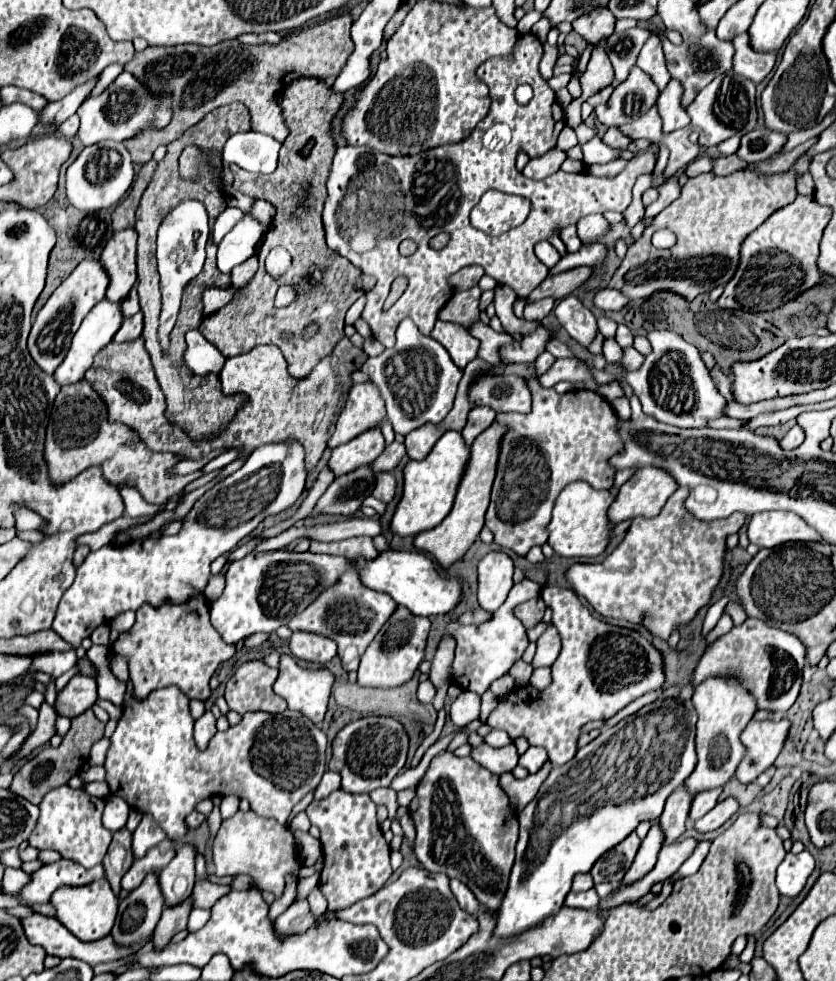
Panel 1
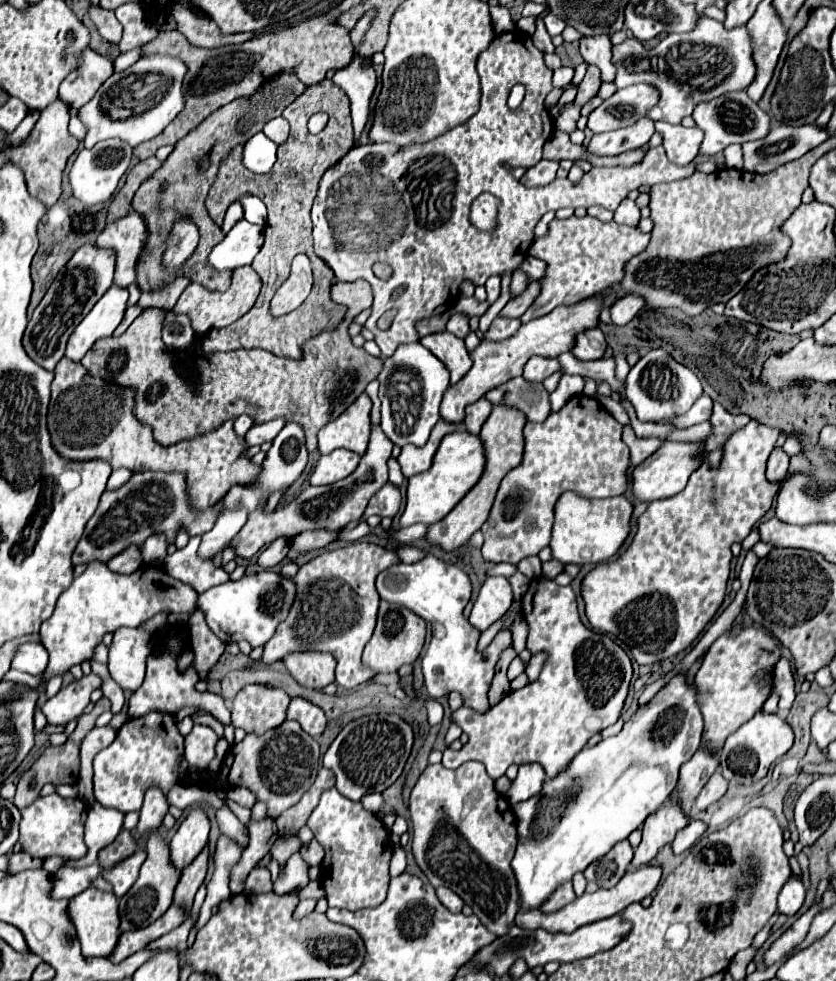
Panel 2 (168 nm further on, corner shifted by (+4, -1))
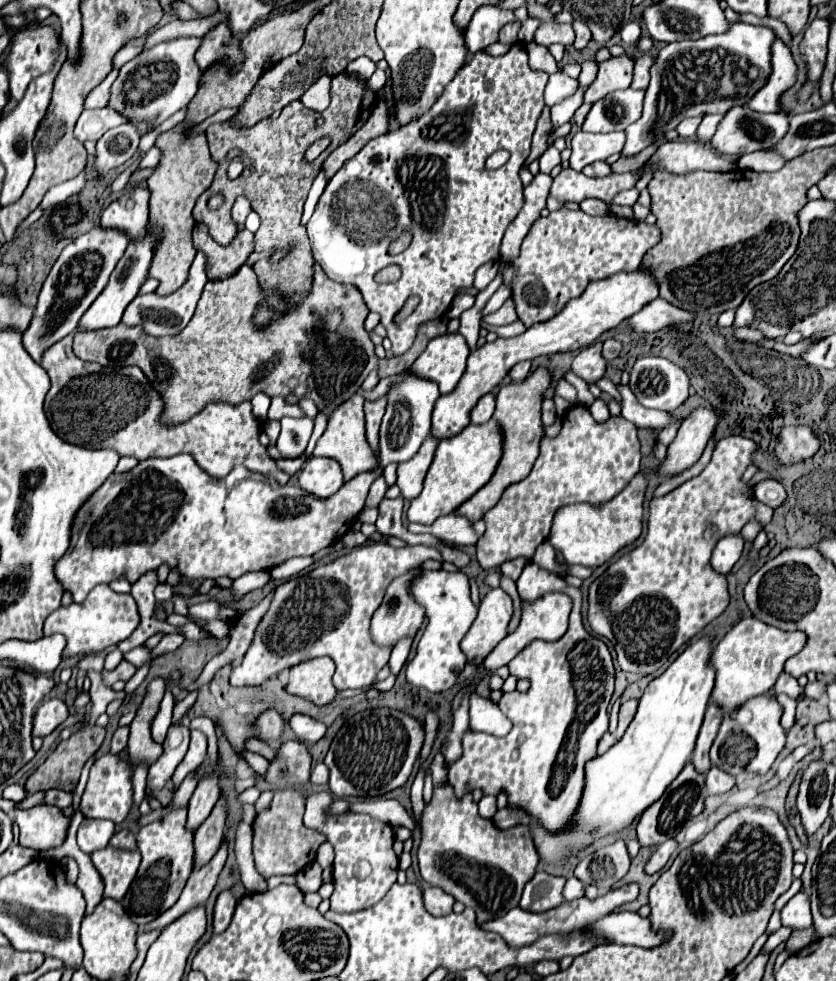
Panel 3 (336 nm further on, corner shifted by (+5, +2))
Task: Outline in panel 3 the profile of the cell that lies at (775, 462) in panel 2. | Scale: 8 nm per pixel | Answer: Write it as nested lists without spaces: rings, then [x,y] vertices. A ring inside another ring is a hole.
[[[768,478],[768,480],[760,480],[760,482],[754,484],[754,496],[756,496],[756,500],[776,508],[776,506],[780,506],[784,502],[786,492],[784,492],[780,482]]]

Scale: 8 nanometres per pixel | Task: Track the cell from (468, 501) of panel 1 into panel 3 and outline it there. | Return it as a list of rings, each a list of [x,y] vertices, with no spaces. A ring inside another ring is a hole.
[[[538,368],[522,384],[502,386],[500,392],[496,394],[496,412],[492,418],[500,424],[502,442],[504,442],[502,444],[502,458],[498,462],[494,476],[488,480],[488,484],[484,484],[470,500],[460,504],[456,510],[456,512],[460,512],[460,516],[468,516],[470,524],[474,524],[476,520],[482,520],[482,514],[498,504],[506,486],[520,482],[532,470],[532,464],[538,456],[538,442],[544,434],[542,422],[540,422],[540,404],[542,404],[544,390],[548,386],[550,386],[550,374],[544,368]]]

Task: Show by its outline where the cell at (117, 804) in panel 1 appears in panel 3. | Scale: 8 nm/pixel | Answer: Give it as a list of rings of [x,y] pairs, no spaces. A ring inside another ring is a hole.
[[[86,820],[78,828],[78,846],[82,852],[92,854],[108,846],[110,838],[116,832],[116,824],[110,820]]]

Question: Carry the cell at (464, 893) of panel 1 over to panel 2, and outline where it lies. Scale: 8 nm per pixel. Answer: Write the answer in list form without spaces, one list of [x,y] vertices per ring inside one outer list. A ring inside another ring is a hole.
[[[437,887],[435,893],[437,893],[437,899],[439,899],[451,913],[459,913],[459,911],[461,911],[463,901],[461,901],[453,891],[449,891],[449,887]]]

